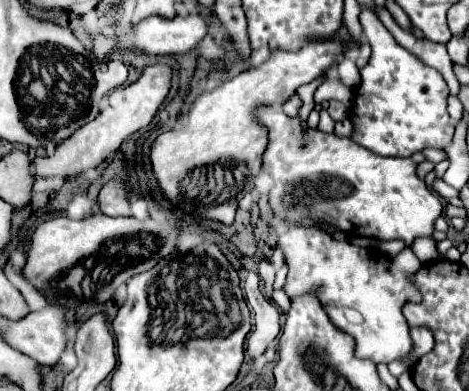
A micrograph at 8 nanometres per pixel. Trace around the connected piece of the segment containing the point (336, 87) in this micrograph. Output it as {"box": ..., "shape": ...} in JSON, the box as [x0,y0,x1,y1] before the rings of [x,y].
{"box":[313,76,353,106],"shape":[[[329,76],[329,78],[315,90],[313,100],[315,100],[315,106],[319,106],[319,104],[323,104],[323,102],[329,102],[329,100],[339,100],[339,102],[351,106],[351,102],[353,102],[353,92],[351,92],[345,84],[341,84],[341,80],[337,80],[335,76]]]}

